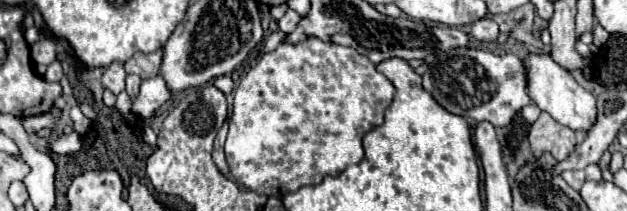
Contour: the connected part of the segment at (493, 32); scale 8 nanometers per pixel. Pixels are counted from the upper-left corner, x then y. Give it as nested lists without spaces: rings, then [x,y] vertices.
[[[480,19],[468,27],[468,33],[480,41],[496,41],[498,25],[492,19]]]

